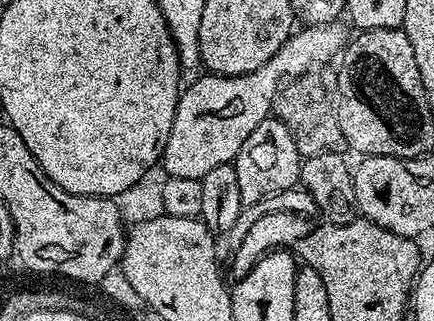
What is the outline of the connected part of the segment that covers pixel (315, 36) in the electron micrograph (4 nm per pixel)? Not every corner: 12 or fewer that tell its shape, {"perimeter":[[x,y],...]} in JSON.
{"perimeter":[[336,20],[296,29],[248,74],[203,72],[179,95],[168,178],[234,163],[281,83],[338,59]]}

